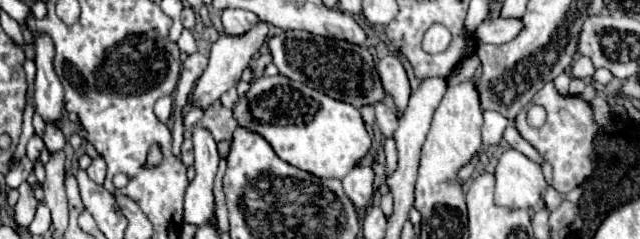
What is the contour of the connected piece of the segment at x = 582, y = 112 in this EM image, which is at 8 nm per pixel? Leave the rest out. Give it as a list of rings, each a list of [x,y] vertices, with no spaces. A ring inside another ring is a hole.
[[[549,82],[541,92],[533,96],[533,100],[517,114],[515,118],[517,132],[553,166],[553,188],[565,194],[571,188],[577,188],[583,180],[587,180],[595,170],[595,134],[599,124],[593,118],[593,108],[581,96],[563,96],[557,92],[555,84]],[[533,104],[541,104],[547,110],[547,122],[541,128],[531,128],[525,120],[527,110]]]

